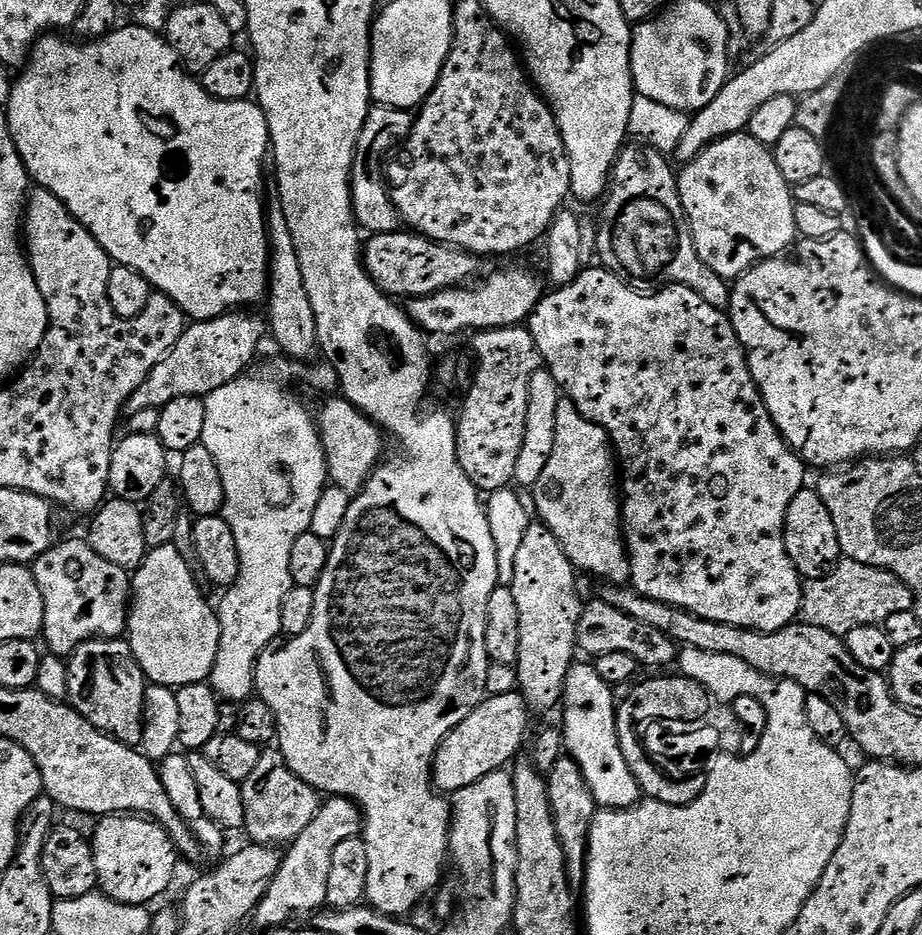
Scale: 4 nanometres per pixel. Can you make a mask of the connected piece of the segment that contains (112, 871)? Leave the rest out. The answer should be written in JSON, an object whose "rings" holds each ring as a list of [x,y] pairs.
{"rings":[[[117,814],[115,816],[102,816],[95,821],[96,829],[90,832],[90,843],[92,853],[94,854],[94,870],[96,871],[96,882],[99,891],[105,896],[109,896],[114,902],[122,902],[123,904],[142,904],[151,905],[151,900],[156,900],[168,887],[172,884],[172,875],[176,872],[176,860],[178,861],[178,853],[174,842],[168,836],[167,830],[161,824],[157,824],[155,820],[149,820],[140,814]]]}

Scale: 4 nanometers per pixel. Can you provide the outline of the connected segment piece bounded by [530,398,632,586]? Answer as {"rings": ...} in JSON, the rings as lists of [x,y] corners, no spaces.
{"rings":[[[561,398],[561,400],[558,402],[558,418],[556,419],[556,437],[554,438],[554,450],[550,454],[550,462],[546,462],[546,470],[542,470],[542,475],[539,476],[538,482],[531,485],[530,492],[532,492],[532,500],[530,499],[530,504],[531,507],[534,509],[534,512],[534,507],[536,507],[536,512],[538,515],[540,515],[537,516],[539,523],[546,525],[546,527],[548,527],[548,529],[551,530],[554,534],[554,538],[558,538],[558,546],[562,546],[562,550],[566,554],[566,558],[572,563],[572,567],[576,569],[577,573],[584,575],[585,572],[585,574],[588,576],[597,576],[598,579],[604,580],[600,582],[607,582],[609,585],[612,586],[624,586],[627,585],[629,581],[631,581],[632,567],[630,566],[630,562],[628,561],[628,545],[624,543],[624,529],[622,527],[622,500],[621,497],[618,495],[618,464],[617,461],[614,459],[614,449],[612,446],[612,441],[609,440],[606,433],[604,433],[604,431],[602,430],[602,426],[598,426],[594,422],[590,422],[581,414],[581,412],[578,410],[578,406],[574,406],[574,402],[572,400],[569,400],[567,398]]]}

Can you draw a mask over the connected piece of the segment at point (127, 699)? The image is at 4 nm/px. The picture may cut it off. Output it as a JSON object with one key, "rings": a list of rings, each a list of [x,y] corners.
{"rings":[[[127,639],[87,640],[67,657],[67,703],[90,726],[118,742],[140,746],[143,742],[143,698],[146,681]]]}

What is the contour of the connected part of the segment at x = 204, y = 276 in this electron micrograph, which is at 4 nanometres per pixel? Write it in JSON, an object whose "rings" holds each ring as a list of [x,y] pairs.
{"rings":[[[131,26],[132,28],[117,27],[109,36],[101,36],[98,40],[89,40],[87,42],[75,42],[76,44],[64,44],[63,35],[49,34],[41,36],[35,44],[32,45],[26,56],[26,63],[23,65],[24,73],[20,77],[15,77],[14,83],[11,85],[10,91],[6,97],[6,111],[8,114],[8,129],[12,135],[14,146],[18,150],[18,154],[22,158],[22,162],[26,166],[29,177],[39,187],[45,188],[53,192],[58,199],[68,208],[70,215],[79,222],[82,227],[92,235],[106,250],[109,261],[113,265],[129,268],[130,270],[138,270],[138,274],[142,274],[142,278],[146,278],[146,282],[150,282],[153,289],[157,292],[163,292],[164,295],[170,297],[174,303],[184,312],[185,317],[191,318],[193,321],[213,320],[215,316],[223,316],[226,312],[243,309],[245,306],[256,306],[256,304],[265,299],[268,290],[268,221],[266,219],[266,195],[260,189],[260,183],[264,180],[264,156],[269,155],[270,141],[268,139],[268,123],[266,122],[266,114],[260,108],[259,103],[253,102],[251,99],[235,100],[234,102],[226,102],[214,98],[204,88],[203,83],[195,75],[189,74],[178,63],[178,57],[172,45],[159,31],[142,28],[139,26]]]}

